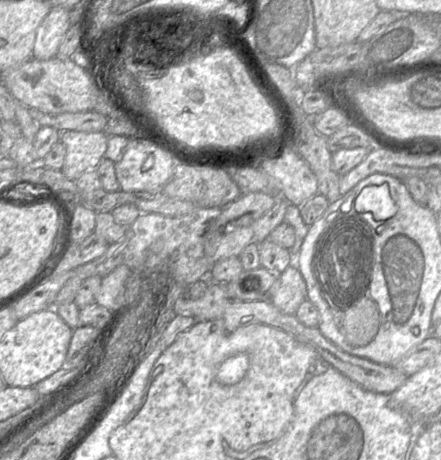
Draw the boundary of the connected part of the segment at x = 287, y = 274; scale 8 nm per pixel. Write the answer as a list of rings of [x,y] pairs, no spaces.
[[[295,264],[277,275],[270,290],[269,301],[282,313],[295,315],[300,304],[307,299],[306,283]]]

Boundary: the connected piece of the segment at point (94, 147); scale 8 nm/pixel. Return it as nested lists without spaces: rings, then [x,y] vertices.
[[[61,132],[60,142],[65,146],[66,156],[62,173],[76,181],[84,172],[95,170],[107,150],[108,135],[104,132]]]

